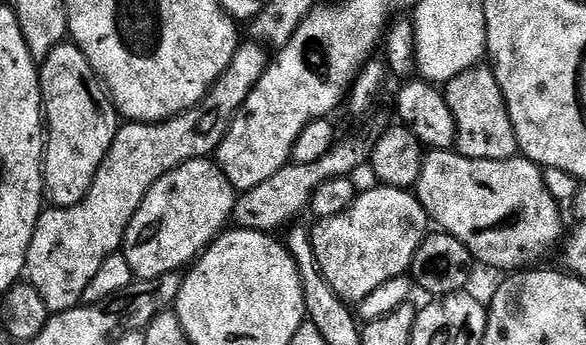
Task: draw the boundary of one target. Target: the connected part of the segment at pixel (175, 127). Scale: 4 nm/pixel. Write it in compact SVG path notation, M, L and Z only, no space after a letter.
M257 42L249 44L240 45L239 59L232 60L207 95L191 109L193 120L172 116L170 120L160 122L122 123L88 194L70 208L49 206L42 211L27 250L24 275L27 283L39 290L51 314L66 312L82 303L83 290L87 290L99 266L122 251L131 218L135 218L151 186L159 182L163 174L188 160L204 160L216 153L237 112L247 102L253 86L266 70L266 49Z

